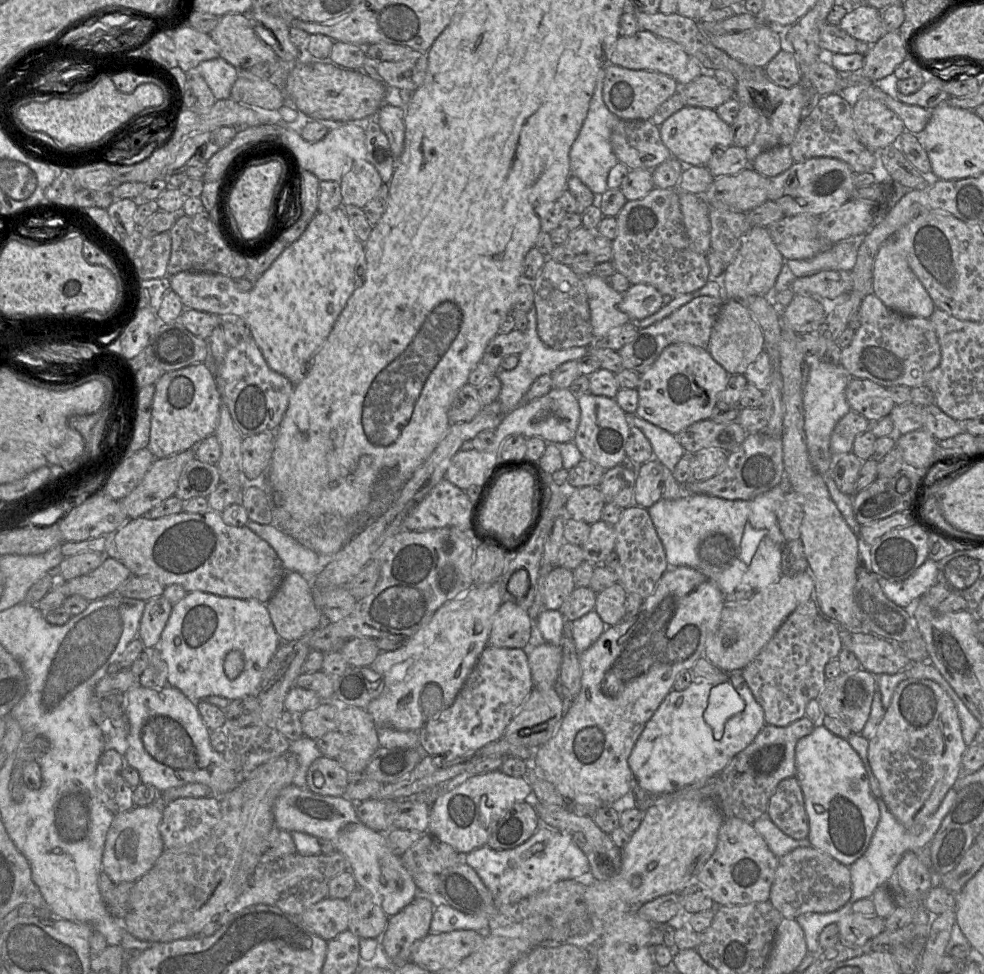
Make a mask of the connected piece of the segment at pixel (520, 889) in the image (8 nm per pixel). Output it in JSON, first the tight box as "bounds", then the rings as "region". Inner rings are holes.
{"bounds":[463,824,591,905],"region":[[[545,824],[523,844],[508,850],[494,850],[487,845],[476,848],[463,857],[492,893],[496,905],[515,904],[554,883],[567,879],[591,879],[586,855],[567,832]]]}

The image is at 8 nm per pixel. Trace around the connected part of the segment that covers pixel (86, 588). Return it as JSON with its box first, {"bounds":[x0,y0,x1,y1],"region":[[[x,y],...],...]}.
{"bounds":[66,557,131,601],"region":[[[106,557],[95,570],[66,581],[67,596],[80,595],[94,601],[114,595],[131,575],[122,562]]]}

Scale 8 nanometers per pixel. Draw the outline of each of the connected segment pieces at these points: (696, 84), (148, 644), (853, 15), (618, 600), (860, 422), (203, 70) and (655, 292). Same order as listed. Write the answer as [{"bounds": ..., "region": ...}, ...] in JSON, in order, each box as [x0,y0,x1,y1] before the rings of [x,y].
[{"bounds":[680,72,735,109],"region":[[[704,72],[690,83],[680,87],[687,106],[716,109],[735,97],[735,91],[721,85],[711,72]]]},{"bounds":[137,595,172,648],"region":[[[164,595],[146,601],[137,636],[146,648],[158,647],[172,608]]]},{"bounds":[839,3,884,45],"region":[[[867,3],[848,10],[839,27],[855,39],[870,45],[876,43],[884,34],[881,11]]]},{"bounds":[594,582,627,625],"region":[[[619,582],[597,593],[594,610],[604,623],[615,625],[624,619],[627,594]]]},{"bounds":[830,410,869,456],"region":[[[850,410],[834,427],[830,449],[833,456],[852,452],[853,443],[859,434],[869,429],[869,421],[860,413]]]},{"bounds":[196,57,238,100],"region":[[[221,57],[202,61],[196,67],[216,100],[230,98],[231,89],[238,78],[238,70]]]},{"bounds":[621,284,664,321],"region":[[[632,284],[623,294],[621,309],[630,321],[639,321],[664,306],[662,297],[660,291],[650,284]]]}]

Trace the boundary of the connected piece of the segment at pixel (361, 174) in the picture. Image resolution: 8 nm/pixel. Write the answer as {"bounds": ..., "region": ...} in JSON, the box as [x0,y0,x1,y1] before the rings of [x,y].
{"bounds":[340,159,383,208],"region":[[[367,159],[357,161],[340,181],[343,205],[364,208],[383,185],[377,169]]]}

